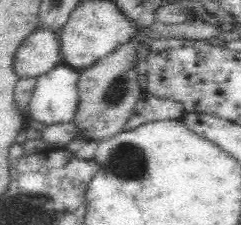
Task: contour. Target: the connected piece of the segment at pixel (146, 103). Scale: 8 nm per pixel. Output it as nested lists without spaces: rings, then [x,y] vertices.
[[[146,93],[136,103],[134,113],[124,128],[133,128],[146,121],[158,121],[158,119],[182,119],[186,113],[184,101],[179,101],[175,97]]]

